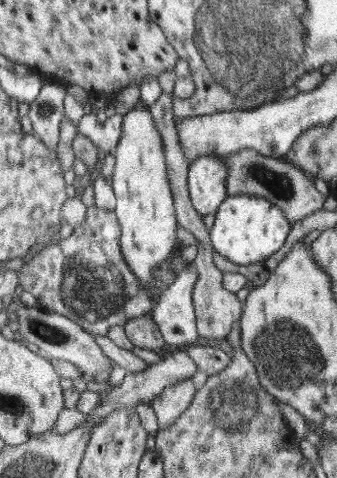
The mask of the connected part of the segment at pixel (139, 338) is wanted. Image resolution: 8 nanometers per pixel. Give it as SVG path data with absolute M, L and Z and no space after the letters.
M146 314L141 317L131 318L123 326L126 336L134 346L165 352L167 346L153 318Z

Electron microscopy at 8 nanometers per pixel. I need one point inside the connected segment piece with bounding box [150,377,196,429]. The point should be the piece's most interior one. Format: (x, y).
(171, 403)

